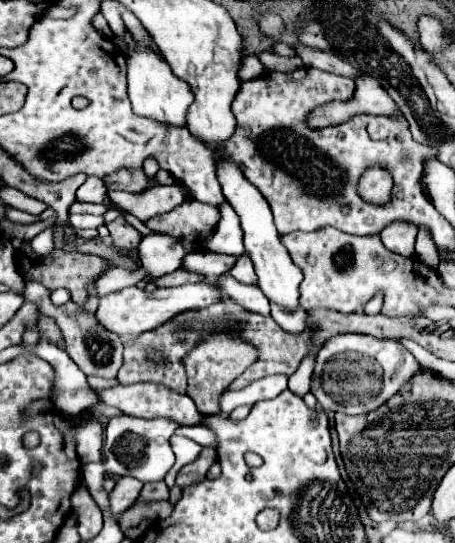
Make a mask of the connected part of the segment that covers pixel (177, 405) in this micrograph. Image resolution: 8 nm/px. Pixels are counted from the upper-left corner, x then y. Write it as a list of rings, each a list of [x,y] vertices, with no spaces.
[[[139,382],[129,386],[115,386],[109,390],[97,390],[103,404],[115,406],[129,416],[143,416],[143,418],[171,418],[179,426],[197,426],[201,424],[201,414],[195,408],[195,402],[187,394],[179,394],[175,390],[167,390],[163,384],[157,382]]]

